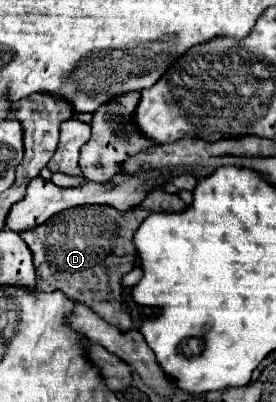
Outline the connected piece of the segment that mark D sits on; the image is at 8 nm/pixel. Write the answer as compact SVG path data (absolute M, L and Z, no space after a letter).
M155 189L145 197L145 201L139 207L131 209L129 213L119 213L117 209L107 207L107 205L75 207L75 209L67 209L67 211L53 215L49 221L45 221L33 229L21 231L19 235L23 237L23 241L29 245L31 253L33 253L33 265L37 271L37 291L63 291L63 293L67 293L67 297L75 297L75 301L79 301L87 307L101 307L103 319L107 319L113 325L121 325L121 303L119 303L121 289L115 287L107 265L127 265L127 271L131 271L135 267L133 235L139 229L139 225L151 213L159 213L159 211L181 213L185 209L187 209L187 205L177 195L167 193L163 189Z

